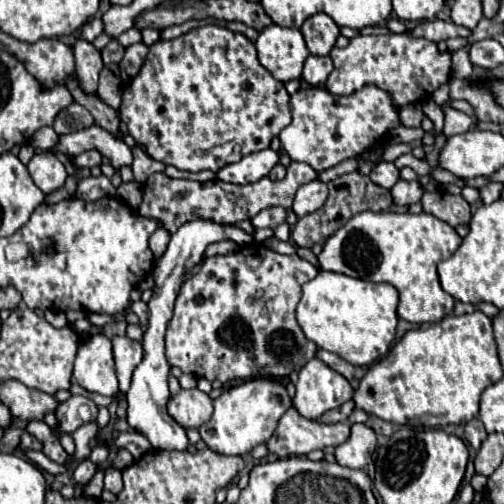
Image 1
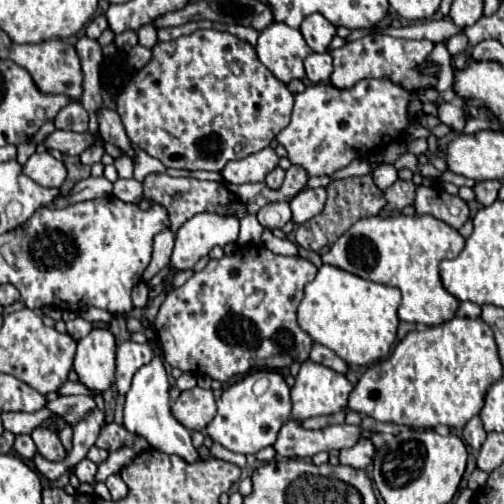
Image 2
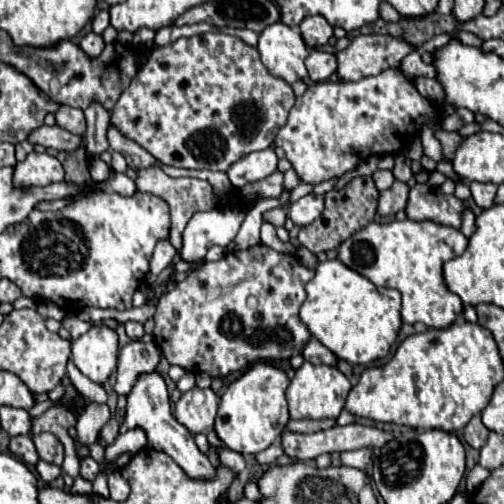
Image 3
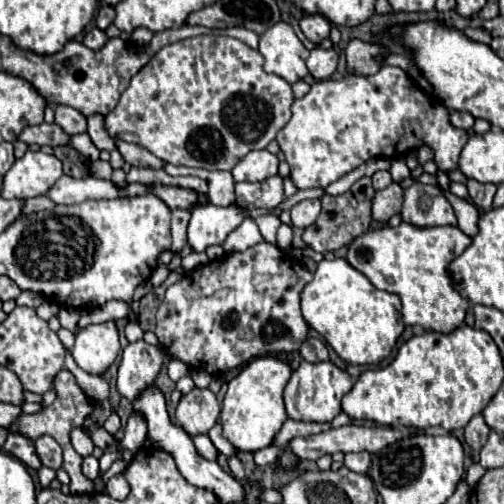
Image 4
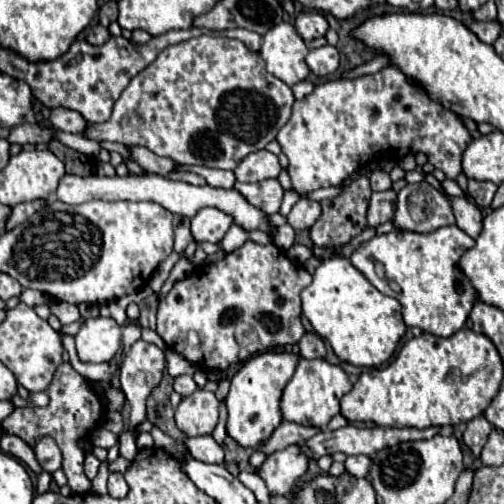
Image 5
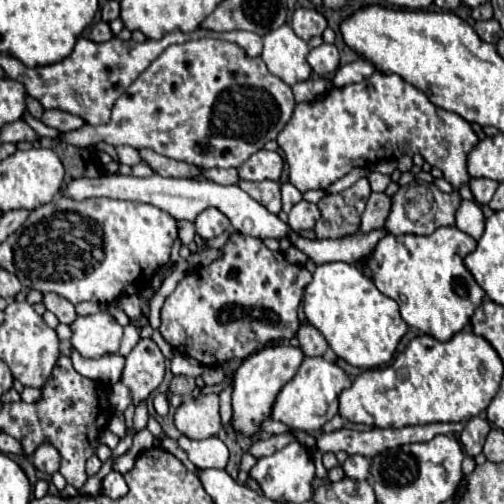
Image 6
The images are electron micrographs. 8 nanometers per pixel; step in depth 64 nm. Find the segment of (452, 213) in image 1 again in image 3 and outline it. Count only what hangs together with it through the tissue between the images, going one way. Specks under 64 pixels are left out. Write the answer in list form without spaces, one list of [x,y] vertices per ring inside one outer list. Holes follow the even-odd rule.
[[[416,184],[410,190],[406,206],[410,220],[434,220],[452,228],[462,226],[464,210],[464,202],[458,200],[454,194],[444,194],[440,188],[428,184]]]

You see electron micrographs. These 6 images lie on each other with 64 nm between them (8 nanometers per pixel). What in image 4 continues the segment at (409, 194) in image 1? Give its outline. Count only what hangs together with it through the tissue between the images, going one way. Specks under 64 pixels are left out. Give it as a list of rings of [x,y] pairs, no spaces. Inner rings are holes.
[[[392,182],[388,188],[376,192],[372,204],[372,218],[386,222],[394,214],[400,212],[404,200],[404,188],[398,182]]]

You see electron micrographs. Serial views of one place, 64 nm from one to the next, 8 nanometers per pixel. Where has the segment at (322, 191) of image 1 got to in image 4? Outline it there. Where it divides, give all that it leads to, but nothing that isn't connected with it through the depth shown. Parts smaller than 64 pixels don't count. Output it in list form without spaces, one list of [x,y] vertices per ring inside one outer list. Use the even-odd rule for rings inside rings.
[[[302,200],[296,206],[292,206],[292,224],[298,228],[308,228],[316,222],[322,206],[320,200]]]

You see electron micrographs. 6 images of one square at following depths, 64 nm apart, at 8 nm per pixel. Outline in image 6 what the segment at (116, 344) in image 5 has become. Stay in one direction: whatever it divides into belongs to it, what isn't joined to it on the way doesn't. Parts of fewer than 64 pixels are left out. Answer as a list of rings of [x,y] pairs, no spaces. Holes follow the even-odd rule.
[[[108,312],[90,316],[78,316],[72,322],[72,346],[84,358],[100,358],[104,354],[116,354],[120,348],[122,326]]]

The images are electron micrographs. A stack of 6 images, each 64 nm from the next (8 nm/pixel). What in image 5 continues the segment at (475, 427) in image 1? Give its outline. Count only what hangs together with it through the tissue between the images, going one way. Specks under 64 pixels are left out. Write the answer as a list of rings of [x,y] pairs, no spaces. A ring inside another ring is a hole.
[[[476,416],[472,418],[468,424],[466,424],[466,430],[464,430],[464,444],[478,456],[480,450],[484,448],[486,440],[488,440],[488,434],[490,434],[492,426],[488,424],[488,420],[484,416]]]

